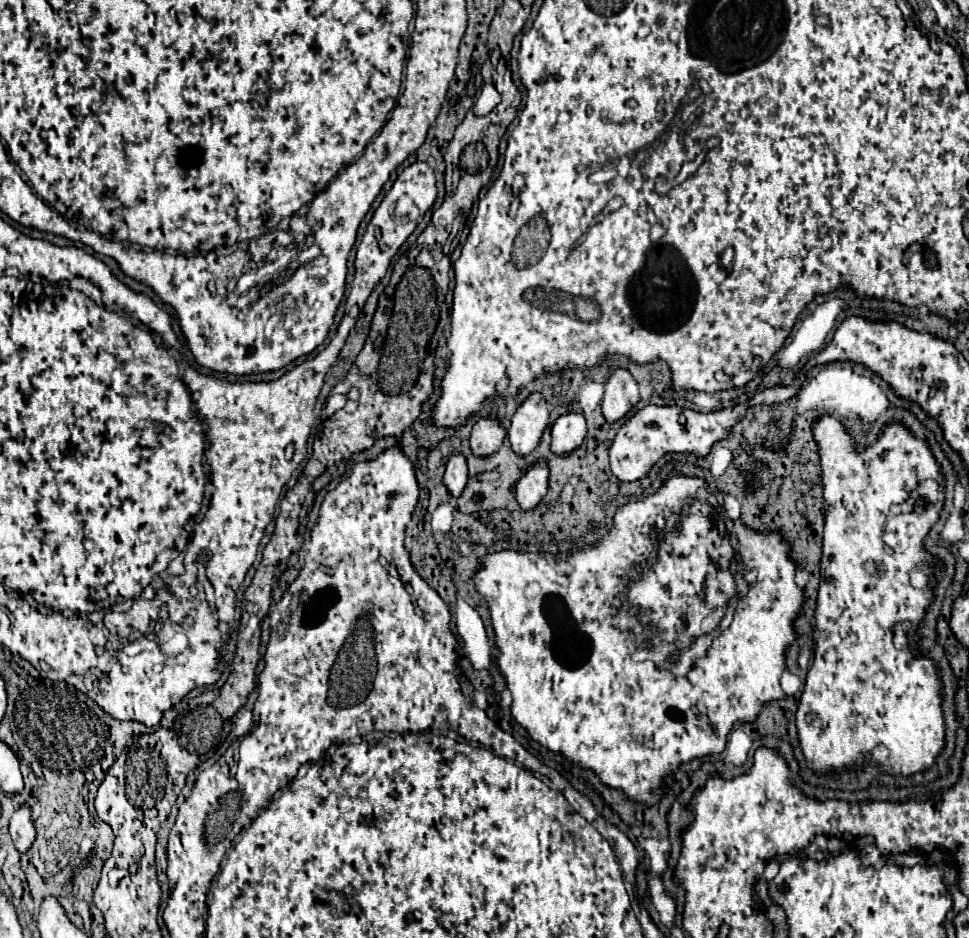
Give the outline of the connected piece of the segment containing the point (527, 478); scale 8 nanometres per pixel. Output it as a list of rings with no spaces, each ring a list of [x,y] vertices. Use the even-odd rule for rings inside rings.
[[[541,460],[533,462],[531,468],[521,476],[521,480],[515,486],[515,496],[519,506],[525,510],[535,508],[547,492],[547,480],[549,480],[547,464]]]

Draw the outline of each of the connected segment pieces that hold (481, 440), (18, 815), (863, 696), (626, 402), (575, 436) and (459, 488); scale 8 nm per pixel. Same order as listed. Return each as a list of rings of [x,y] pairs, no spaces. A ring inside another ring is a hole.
[[[481,418],[471,432],[471,450],[475,456],[489,456],[499,450],[507,430],[499,418]]]
[[[21,804],[9,824],[9,834],[13,844],[19,852],[27,852],[35,840],[35,826],[33,826],[33,810],[29,804]]]
[[[819,416],[813,426],[813,440],[817,444],[817,452],[821,458],[821,472],[823,472],[823,498],[825,498],[825,536],[823,536],[823,556],[821,556],[821,584],[819,584],[819,596],[817,596],[817,612],[815,612],[815,620],[817,620],[817,644],[815,644],[815,660],[811,670],[807,672],[807,680],[805,680],[805,688],[803,688],[803,696],[799,700],[799,710],[797,710],[797,732],[799,732],[799,744],[803,750],[803,756],[807,760],[807,766],[817,772],[817,774],[839,774],[845,768],[857,768],[863,764],[863,756],[871,754],[877,746],[885,746],[889,750],[889,756],[885,762],[881,762],[881,770],[883,772],[891,772],[891,774],[899,774],[899,776],[911,776],[911,774],[919,774],[927,768],[931,768],[935,764],[935,758],[943,752],[945,748],[945,720],[943,720],[943,688],[941,688],[941,670],[939,664],[925,654],[913,652],[913,650],[895,650],[893,646],[893,630],[899,622],[915,622],[921,624],[931,602],[935,600],[935,584],[931,584],[933,574],[939,572],[941,562],[929,554],[923,546],[925,536],[929,534],[929,530],[937,524],[943,504],[945,504],[945,489],[944,475],[941,472],[941,466],[933,454],[933,450],[929,448],[929,442],[925,438],[917,438],[903,422],[891,422],[887,424],[879,438],[875,440],[875,444],[867,446],[867,448],[855,448],[855,442],[851,438],[851,434],[847,432],[847,428],[841,424],[841,420],[833,418],[833,416]],[[927,478],[935,478],[940,484],[940,493],[944,494],[939,498],[939,502],[935,506],[927,504],[923,498],[917,500],[915,508],[907,514],[899,514],[899,516],[891,516],[889,514],[889,506],[905,502],[909,497],[912,489],[917,488],[917,484],[921,480]],[[913,568],[919,568],[925,572],[927,576],[927,584],[921,590],[915,590],[909,582],[909,572]]]
[[[613,368],[605,380],[603,394],[603,416],[607,422],[623,418],[639,402],[637,382],[625,368]]]
[[[565,412],[557,418],[557,422],[551,428],[551,450],[555,454],[567,454],[575,448],[579,448],[579,444],[583,442],[587,434],[587,426],[585,426],[585,418],[581,412]]]
[[[453,454],[447,462],[447,470],[443,476],[443,482],[451,496],[459,496],[467,484],[467,462],[463,454]]]

